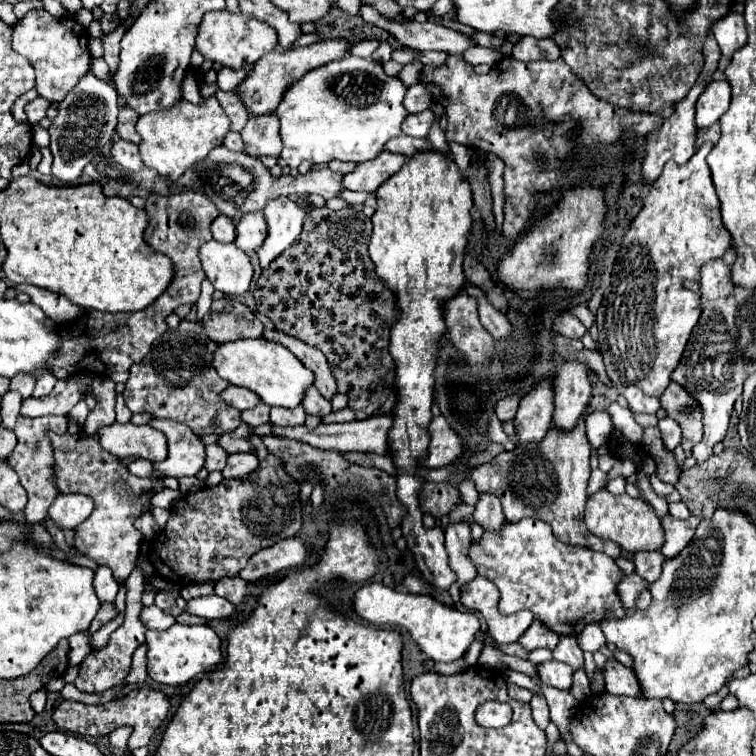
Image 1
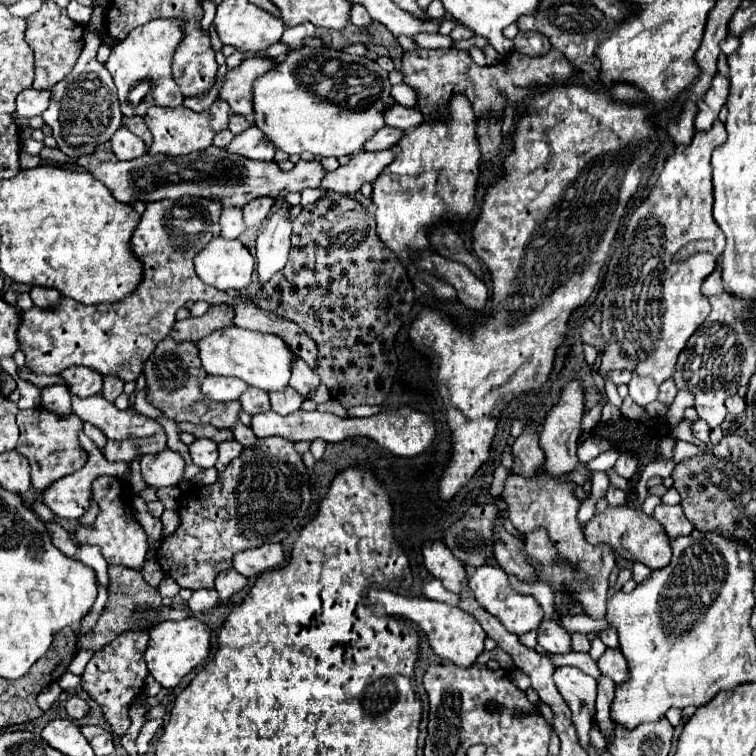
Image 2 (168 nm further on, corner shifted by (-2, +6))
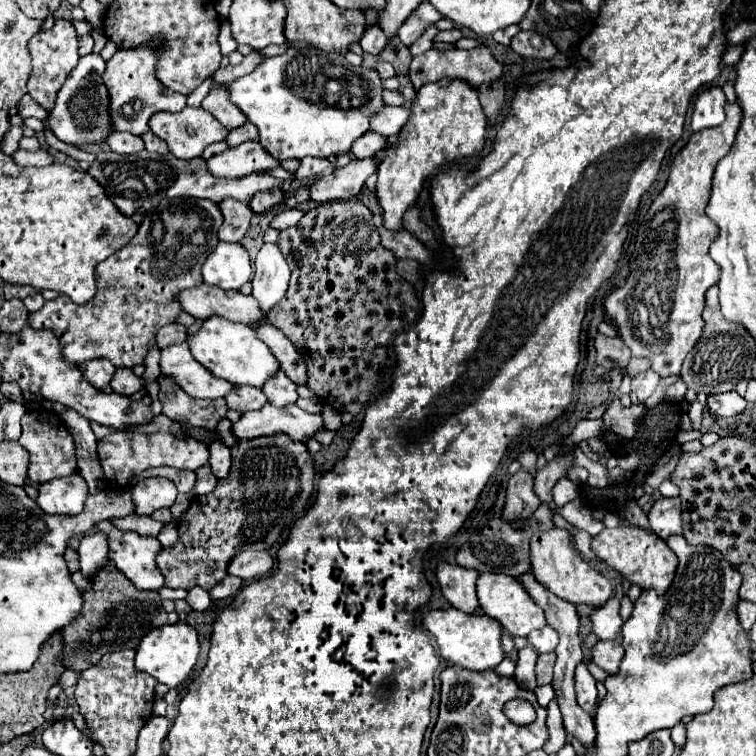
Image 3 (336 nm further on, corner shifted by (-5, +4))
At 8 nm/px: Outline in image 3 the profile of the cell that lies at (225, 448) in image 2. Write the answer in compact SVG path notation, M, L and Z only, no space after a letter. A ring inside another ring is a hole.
M215 441L209 445L211 447L211 471L217 479L223 479L227 477L229 469L231 469L231 449L221 443L221 441Z

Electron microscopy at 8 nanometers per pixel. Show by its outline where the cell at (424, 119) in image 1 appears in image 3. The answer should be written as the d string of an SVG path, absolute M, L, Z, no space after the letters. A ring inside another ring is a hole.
M385 107L379 115L375 115L375 119L371 119L371 129L385 137L399 135L403 125L409 121L409 115L409 107Z

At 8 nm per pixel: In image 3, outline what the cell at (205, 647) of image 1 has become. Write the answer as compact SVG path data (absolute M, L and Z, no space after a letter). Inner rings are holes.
M187 623L163 625L163 627L151 631L149 635L145 635L141 639L141 645L137 647L137 655L135 655L135 667L139 671L145 671L145 673L153 675L159 683L173 689L181 681L185 681L185 677L195 667L199 649L201 649L201 645L199 645L199 635L197 635L195 627L191 627Z

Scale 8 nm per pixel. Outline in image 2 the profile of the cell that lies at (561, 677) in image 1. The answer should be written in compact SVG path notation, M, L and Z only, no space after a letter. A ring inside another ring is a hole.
M558 667L554 671L554 681L560 695L564 697L564 701L572 711L572 723L576 725L580 745L586 749L590 743L588 731L592 725L592 717L596 713L594 701L596 701L598 683L594 677L582 673L576 667Z

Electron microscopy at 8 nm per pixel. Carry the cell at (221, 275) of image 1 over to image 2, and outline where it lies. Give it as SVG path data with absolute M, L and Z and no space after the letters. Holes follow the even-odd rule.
M216 237L194 259L198 277L216 289L244 289L254 273L254 257L238 239Z

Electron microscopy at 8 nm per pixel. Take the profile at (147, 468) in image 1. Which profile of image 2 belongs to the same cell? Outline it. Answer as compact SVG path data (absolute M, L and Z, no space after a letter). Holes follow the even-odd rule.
M81 430L78 433L80 444L83 449L88 453L88 459L84 467L68 477L62 477L60 481L52 483L48 489L42 491L42 503L56 515L56 517L64 517L64 519L80 519L86 509L90 507L90 495L92 495L92 481L94 477L102 477L102 475L109 475L120 477L128 469L129 465L124 462L110 462L105 459L100 449L96 449L96 443L92 439L88 439L84 432Z

